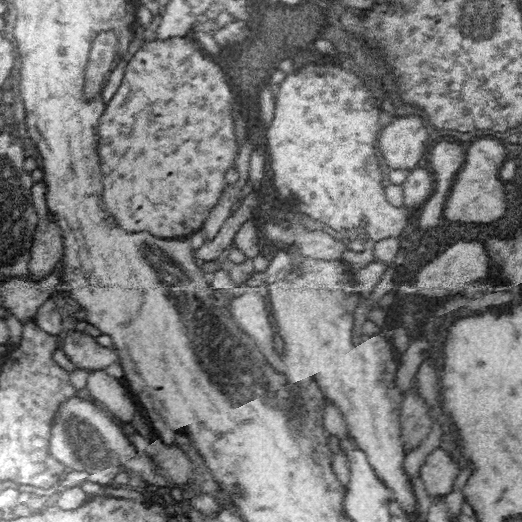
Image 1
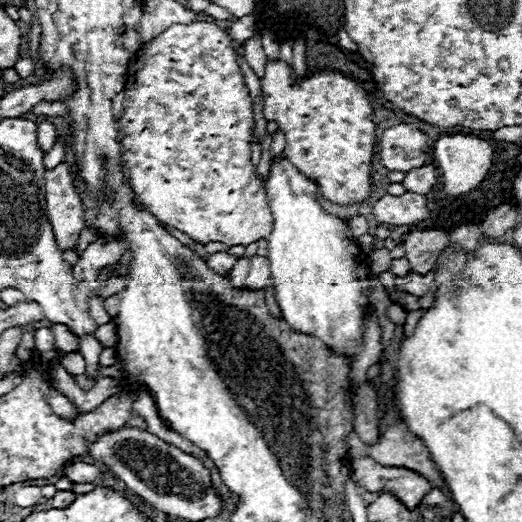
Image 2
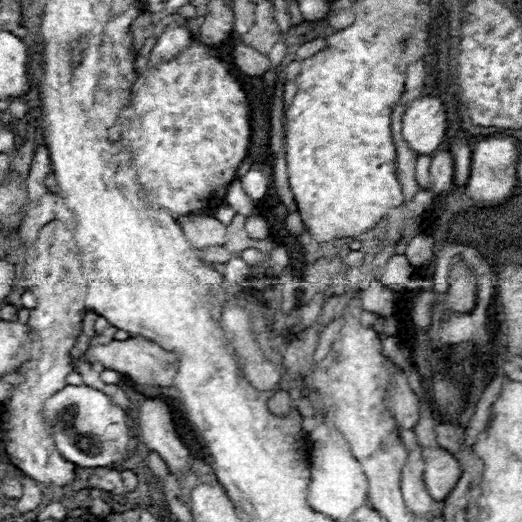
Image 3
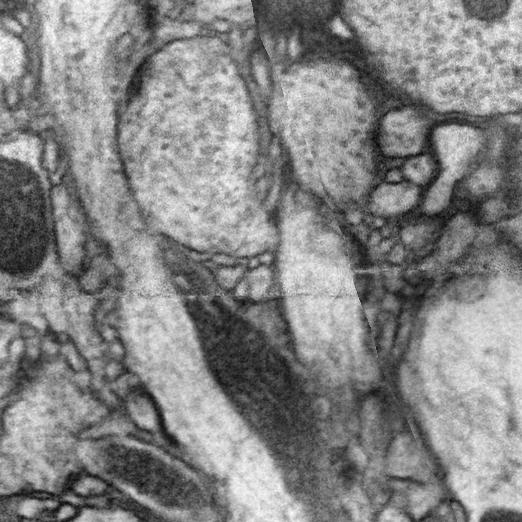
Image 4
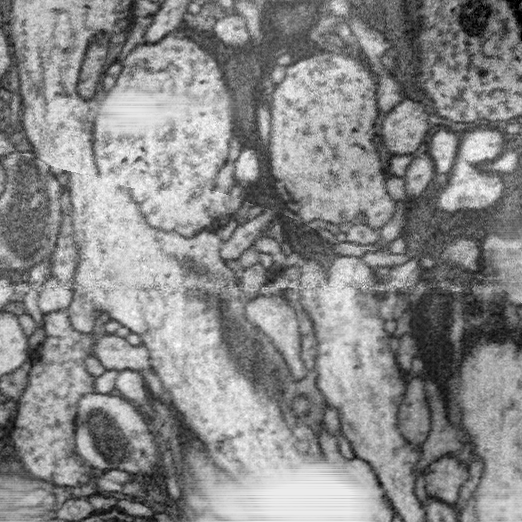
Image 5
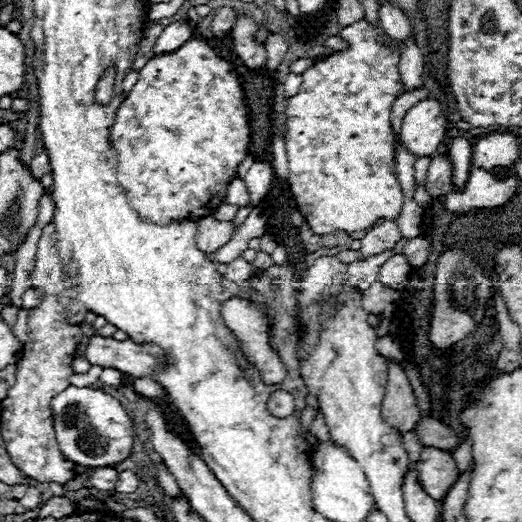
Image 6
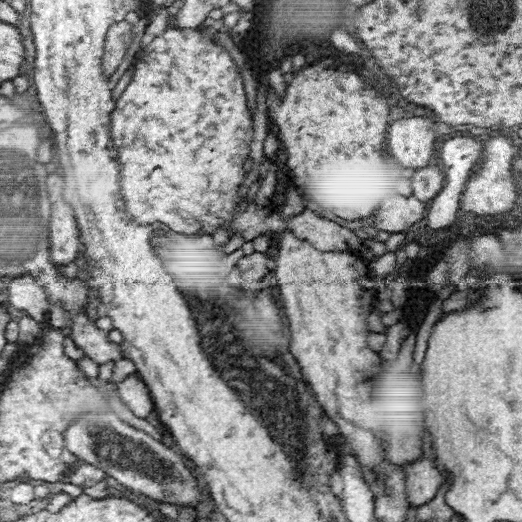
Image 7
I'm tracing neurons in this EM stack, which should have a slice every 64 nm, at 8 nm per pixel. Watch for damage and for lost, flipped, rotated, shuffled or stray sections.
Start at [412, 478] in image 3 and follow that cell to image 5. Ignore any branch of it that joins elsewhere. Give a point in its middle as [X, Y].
[441, 518]

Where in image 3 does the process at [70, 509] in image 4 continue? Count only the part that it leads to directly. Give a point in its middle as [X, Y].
[55, 511]

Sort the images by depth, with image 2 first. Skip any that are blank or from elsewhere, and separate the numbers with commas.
2, 4, 7, 1, 5, 6, 3

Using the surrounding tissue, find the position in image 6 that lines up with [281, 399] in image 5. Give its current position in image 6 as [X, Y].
[265, 395]

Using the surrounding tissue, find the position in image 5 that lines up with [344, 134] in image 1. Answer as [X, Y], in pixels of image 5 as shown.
[341, 125]

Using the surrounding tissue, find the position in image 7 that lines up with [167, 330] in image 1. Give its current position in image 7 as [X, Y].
[180, 325]

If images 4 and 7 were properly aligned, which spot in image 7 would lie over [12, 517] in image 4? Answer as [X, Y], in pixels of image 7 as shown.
[7, 504]

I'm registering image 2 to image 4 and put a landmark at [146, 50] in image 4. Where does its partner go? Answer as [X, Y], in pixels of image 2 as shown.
[141, 37]

